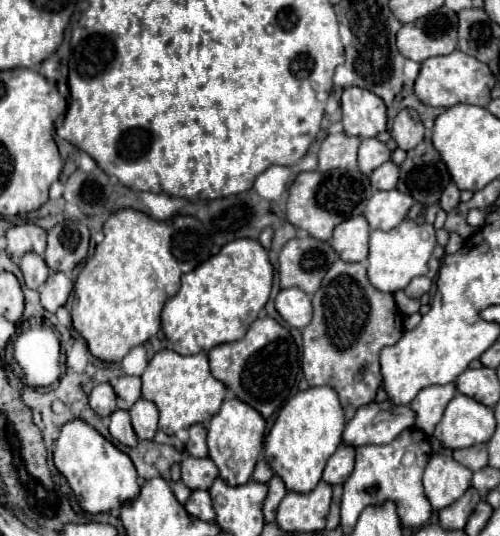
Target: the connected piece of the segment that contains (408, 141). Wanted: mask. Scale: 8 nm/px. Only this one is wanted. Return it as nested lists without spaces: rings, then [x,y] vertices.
[[[411,109],[399,111],[399,115],[397,115],[395,121],[393,121],[391,137],[393,137],[395,143],[397,143],[401,149],[405,149],[405,151],[409,151],[409,149],[413,149],[417,143],[421,143],[423,137],[425,137],[425,127],[423,127],[419,115],[417,115],[415,111],[411,111]]]

